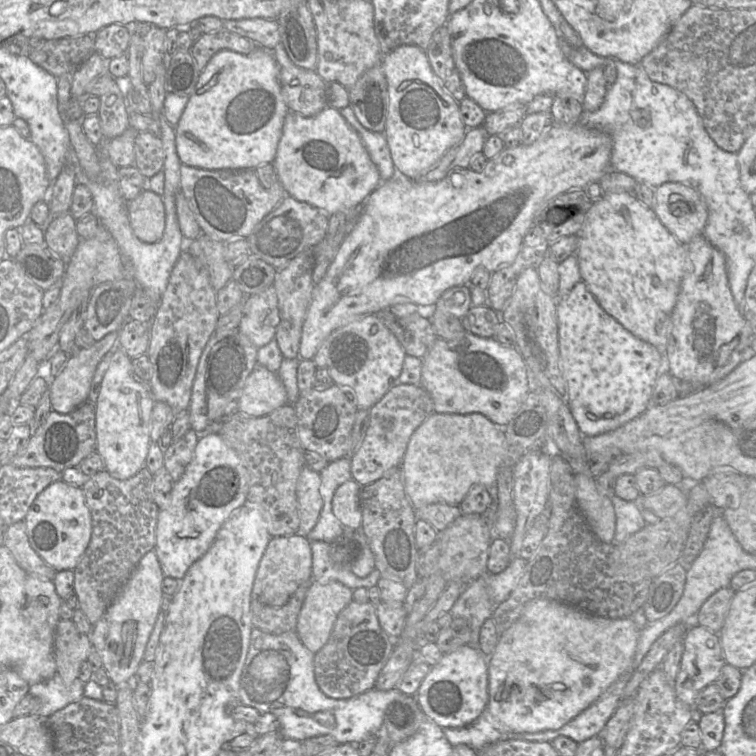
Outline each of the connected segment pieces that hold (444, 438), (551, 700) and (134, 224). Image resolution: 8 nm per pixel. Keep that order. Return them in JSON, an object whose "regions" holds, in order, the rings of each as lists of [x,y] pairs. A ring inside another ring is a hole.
{"regions":[[[[433,412],[428,416],[425,421],[413,432],[411,435],[404,457],[401,461],[400,468],[402,472],[405,492],[414,509],[421,508],[423,506],[433,503],[446,503],[449,505],[457,505],[462,502],[470,488],[476,484],[481,484],[487,489],[492,485],[495,485],[498,470],[501,466],[511,466],[517,463],[522,457],[523,453],[528,450],[518,450],[513,447],[506,439],[504,429],[495,425],[487,417],[481,413],[469,413],[469,414],[451,414],[451,413],[436,413]]],[[[548,598],[529,601],[518,619],[500,635],[488,658],[487,709],[512,732],[537,733],[561,728],[632,666],[640,631],[631,618],[605,618]]],[[[144,189],[136,198],[127,202],[127,210],[131,229],[140,241],[156,243],[162,238],[165,229],[165,208],[160,195]]]]}

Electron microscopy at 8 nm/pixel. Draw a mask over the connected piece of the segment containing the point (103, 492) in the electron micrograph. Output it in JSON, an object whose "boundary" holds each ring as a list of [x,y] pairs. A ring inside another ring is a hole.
{"boundary":[[[143,467],[135,476],[118,480],[106,470],[90,476],[82,487],[92,516],[91,540],[74,571],[79,608],[94,625],[131,576],[141,558],[154,550],[160,509],[153,500],[153,475]]]}

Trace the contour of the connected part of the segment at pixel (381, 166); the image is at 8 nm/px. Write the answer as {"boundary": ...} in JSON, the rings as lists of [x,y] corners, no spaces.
{"boundary":[[[350,106],[339,110],[339,112],[360,135],[372,161],[379,170],[382,182],[397,175],[384,132],[373,132],[363,127]]]}

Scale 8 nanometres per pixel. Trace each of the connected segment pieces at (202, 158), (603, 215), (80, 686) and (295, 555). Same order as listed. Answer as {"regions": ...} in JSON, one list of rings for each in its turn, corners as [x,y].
{"regions":[[[[258,47],[249,54],[241,54],[231,50],[221,50],[217,52],[200,73],[195,91],[189,96],[188,103],[181,115],[181,118],[174,128],[177,154],[181,163],[204,170],[256,169],[263,164],[273,164],[278,144],[282,136],[284,121],[286,115],[290,111],[281,93],[280,70],[281,67],[277,63],[273,52],[264,49],[263,47]]],[[[613,192],[602,196],[600,199],[594,200],[586,215],[585,223],[577,235],[579,236],[579,246],[575,254],[578,257],[582,281],[587,284],[589,290],[595,296],[601,307],[634,336],[653,345],[661,354],[666,354],[673,310],[676,304],[680,283],[687,271],[686,246],[681,244],[663,225],[652,208],[646,207],[633,193],[629,192]]],[[[56,673],[50,680],[31,685],[28,693],[41,700],[40,716],[47,719],[56,711],[66,707],[84,696],[85,683],[77,677],[70,687],[67,687]]],[[[301,534],[272,537],[263,553],[255,575],[251,598],[258,602],[281,607],[303,584],[312,580],[311,541]]]]}

